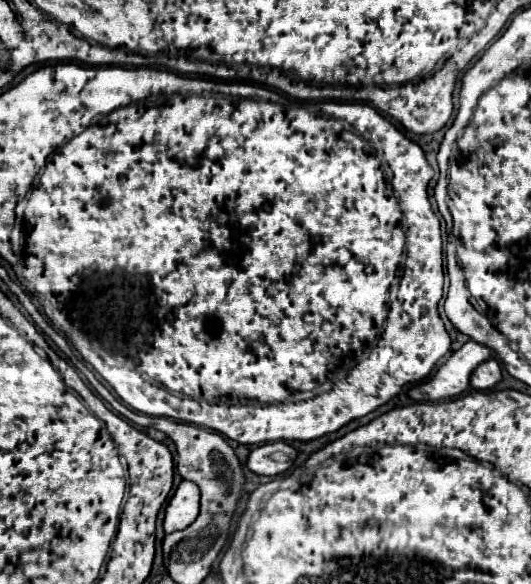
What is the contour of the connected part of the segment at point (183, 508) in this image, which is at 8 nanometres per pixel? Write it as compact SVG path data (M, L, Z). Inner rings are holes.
M182 481L176 493L172 495L170 503L166 505L164 533L174 533L190 527L190 523L194 523L198 517L198 499L198 485L192 481Z

